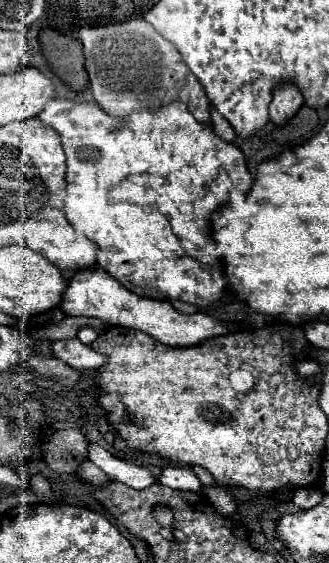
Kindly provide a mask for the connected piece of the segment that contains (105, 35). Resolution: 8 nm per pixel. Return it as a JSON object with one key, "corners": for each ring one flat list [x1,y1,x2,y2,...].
{"corners":[[144,18,116,22,100,28,82,28,80,40,84,46,92,96,106,114,124,118,140,108,158,110,170,102,184,102,200,124,212,124,210,100,206,98,202,84,184,64,180,52,174,50,174,44,162,38]]}

